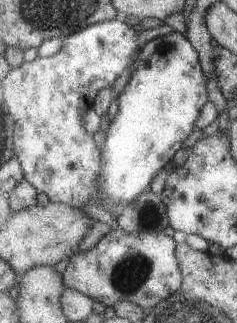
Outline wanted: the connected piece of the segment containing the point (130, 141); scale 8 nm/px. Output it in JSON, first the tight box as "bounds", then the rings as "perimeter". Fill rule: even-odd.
{"bounds":[100,32,209,214],"perimeter":[[[174,32],[150,40],[137,57],[130,80],[119,97],[119,111],[110,131],[101,136],[104,159],[104,171],[100,175],[102,207],[116,209],[120,214],[124,207],[132,205],[140,195],[152,189],[154,179],[166,170],[168,163],[196,131],[200,115],[209,101],[208,77],[191,38],[186,33]]]}

